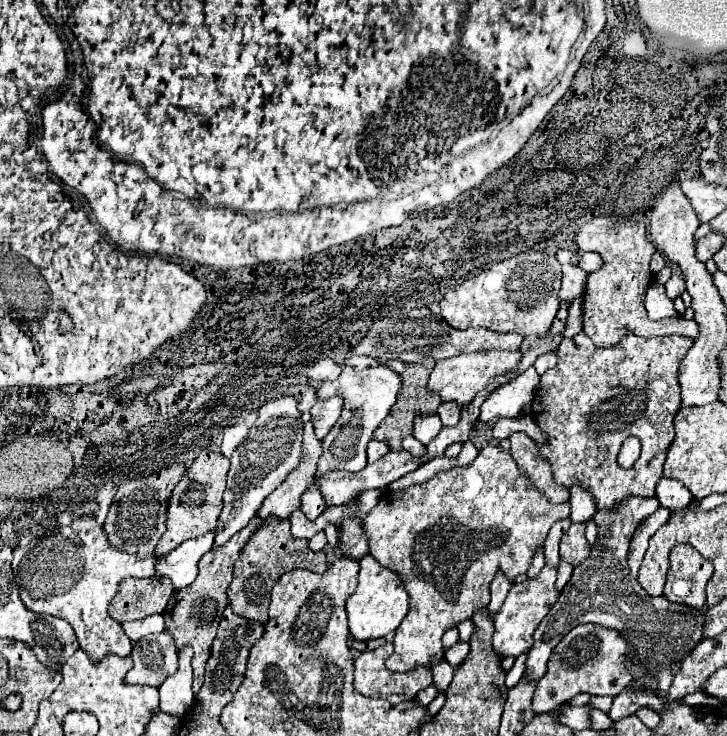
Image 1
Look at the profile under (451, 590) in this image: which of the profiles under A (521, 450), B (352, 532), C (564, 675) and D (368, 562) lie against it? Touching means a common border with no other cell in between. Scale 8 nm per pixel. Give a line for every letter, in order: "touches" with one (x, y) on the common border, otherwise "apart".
A: touches (532, 484)
B: touches (365, 536)
C: apart
D: touches (402, 585)

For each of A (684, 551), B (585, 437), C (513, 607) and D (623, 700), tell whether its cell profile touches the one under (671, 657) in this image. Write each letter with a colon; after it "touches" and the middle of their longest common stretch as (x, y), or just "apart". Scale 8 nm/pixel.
A: touches (681, 603)
B: touches (639, 496)
C: touches (541, 621)
D: touches (658, 696)

